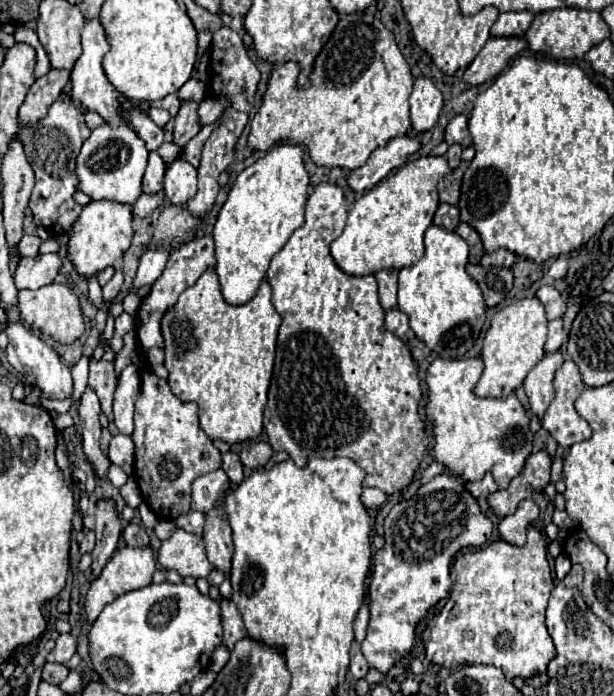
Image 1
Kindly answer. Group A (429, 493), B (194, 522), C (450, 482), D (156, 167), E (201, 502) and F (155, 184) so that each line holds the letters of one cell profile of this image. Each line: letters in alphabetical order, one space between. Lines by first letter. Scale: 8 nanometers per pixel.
A C
B
D F
E

